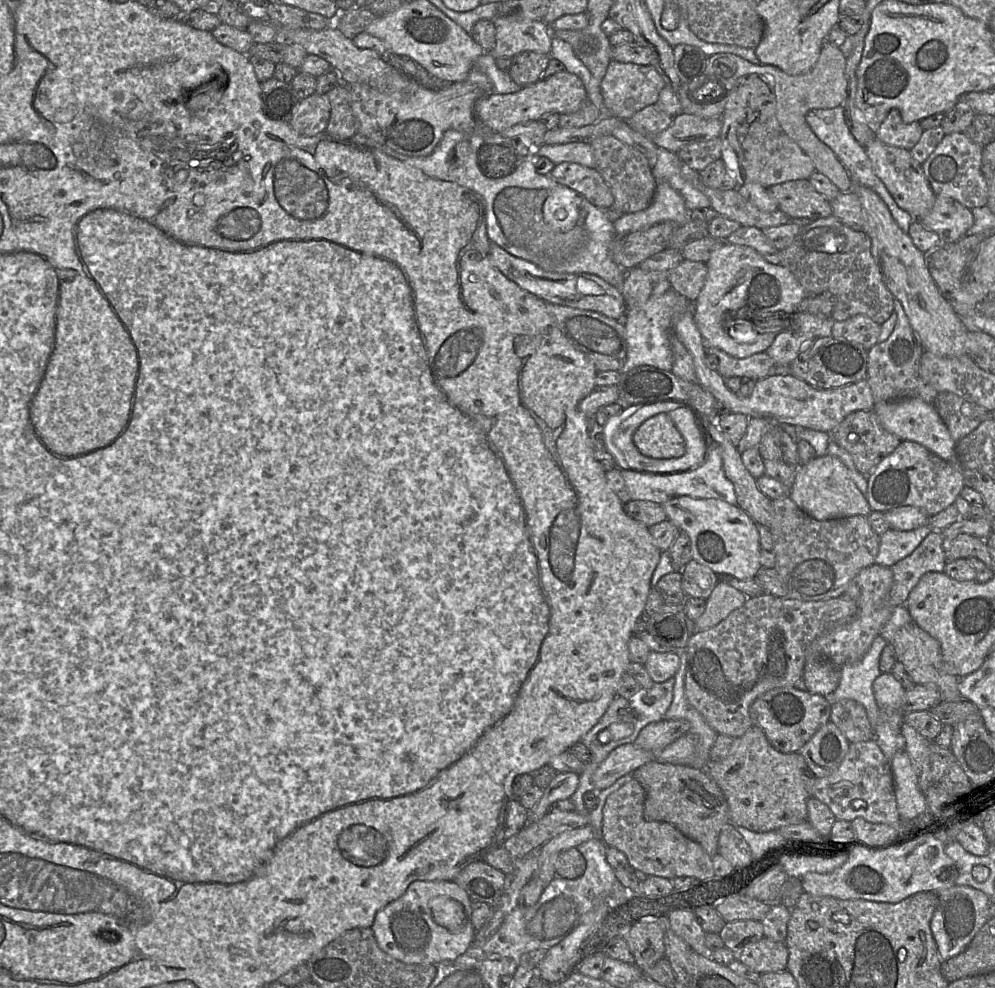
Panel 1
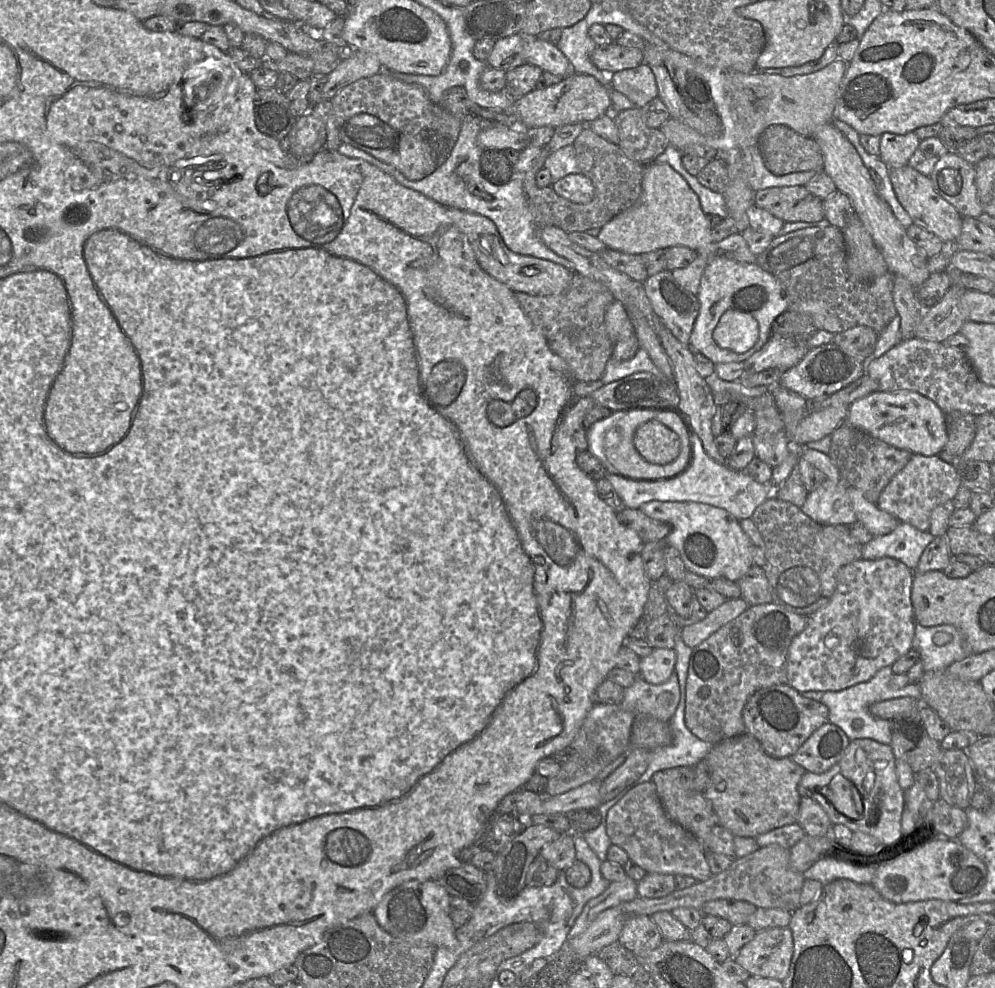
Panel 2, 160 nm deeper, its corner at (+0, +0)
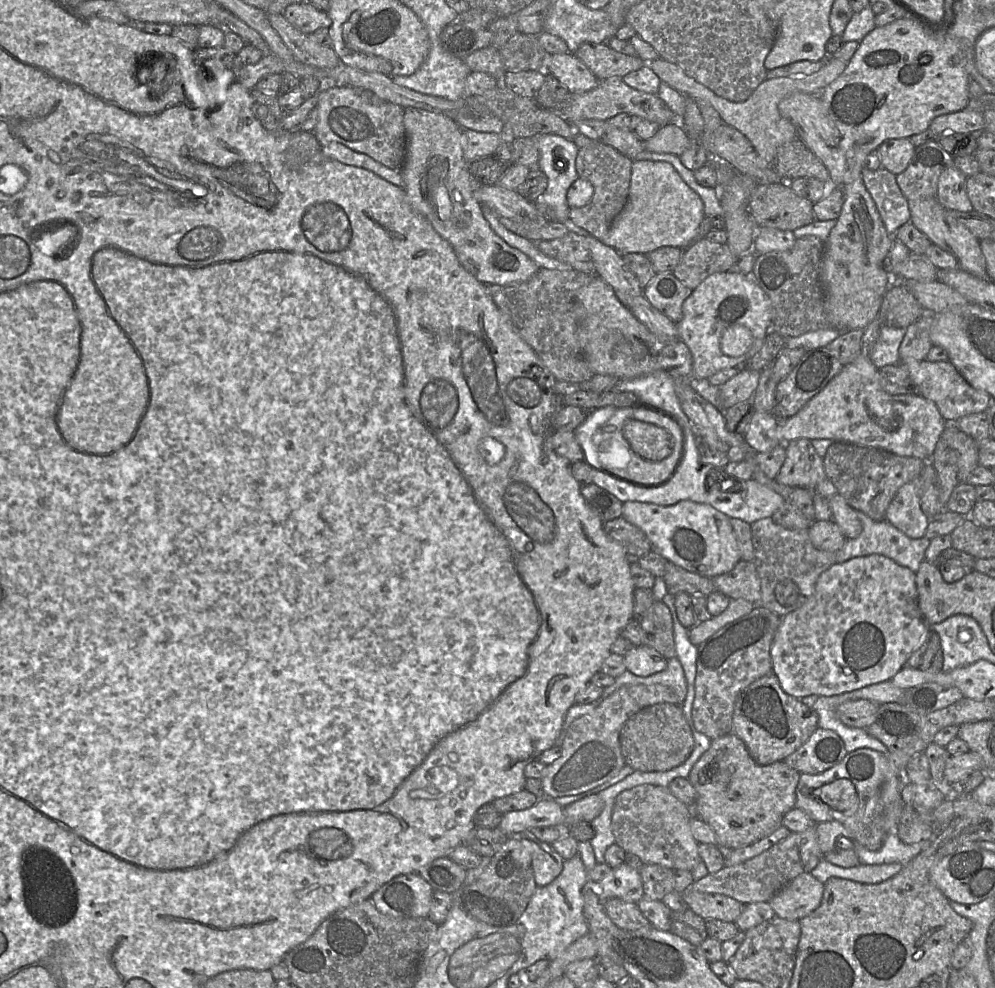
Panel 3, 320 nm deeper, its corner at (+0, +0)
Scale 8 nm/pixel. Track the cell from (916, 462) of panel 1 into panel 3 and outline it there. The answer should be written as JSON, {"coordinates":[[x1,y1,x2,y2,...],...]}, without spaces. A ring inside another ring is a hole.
{"coordinates":[[921,476,901,486,891,500,885,519,910,538,925,535,929,519,921,510]]}

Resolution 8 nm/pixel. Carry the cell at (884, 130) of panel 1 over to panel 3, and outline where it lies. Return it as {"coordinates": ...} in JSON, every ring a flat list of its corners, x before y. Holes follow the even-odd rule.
{"coordinates":[[908,138,884,141,877,148,881,166,894,175,904,172,914,156,915,148]]}

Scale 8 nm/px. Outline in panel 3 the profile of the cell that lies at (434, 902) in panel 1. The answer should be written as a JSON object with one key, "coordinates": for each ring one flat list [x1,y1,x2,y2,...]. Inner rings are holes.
{"coordinates":[[419,874,399,875,375,891,371,901,377,910,395,918,427,918,434,890]]}

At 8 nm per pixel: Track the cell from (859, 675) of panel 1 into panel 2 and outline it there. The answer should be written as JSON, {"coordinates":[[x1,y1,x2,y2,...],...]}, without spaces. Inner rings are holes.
{"coordinates":[[891,666,881,668,871,679,840,691,824,692,822,702,829,711,828,722,843,730,850,741,856,739,872,739,882,744,891,743,891,720,876,718,869,711,870,705,894,698,912,697,921,700,921,688,918,684,907,684,902,688,893,688]]}

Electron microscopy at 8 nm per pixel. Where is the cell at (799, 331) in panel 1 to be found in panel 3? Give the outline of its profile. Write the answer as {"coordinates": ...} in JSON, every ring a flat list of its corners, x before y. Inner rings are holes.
{"coordinates":[[741,368,737,374,719,386,721,410,739,402,750,401,758,385,760,371]]}

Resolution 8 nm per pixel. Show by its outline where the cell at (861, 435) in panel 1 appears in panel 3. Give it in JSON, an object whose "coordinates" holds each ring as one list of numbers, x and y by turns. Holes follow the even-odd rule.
{"coordinates":[[833,441,822,458,825,475,837,493,853,509,875,521,885,519,886,510,898,489,918,477,925,463,919,458,902,457,841,441]]}

